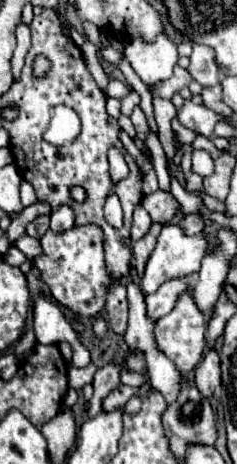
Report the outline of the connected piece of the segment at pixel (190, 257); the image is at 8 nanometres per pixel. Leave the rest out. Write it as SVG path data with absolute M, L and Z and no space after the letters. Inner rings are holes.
M177 225L163 227L161 233L159 233L159 239L157 239L157 245L155 245L155 249L153 249L153 253L151 253L149 261L147 261L143 279L141 279L141 285L143 285L145 293L147 293L147 295L149 295L149 293L155 293L157 287L163 285L163 281L197 273L197 271L199 271L199 265L201 265L201 259L205 257L205 253L207 253L205 235L187 237Z

